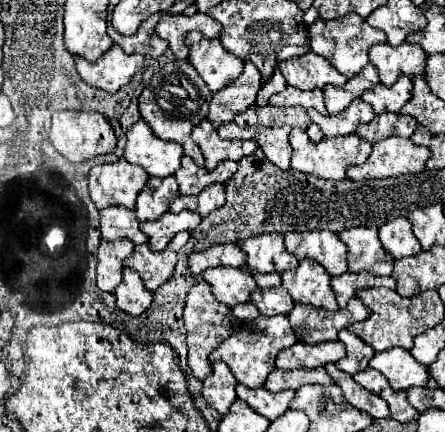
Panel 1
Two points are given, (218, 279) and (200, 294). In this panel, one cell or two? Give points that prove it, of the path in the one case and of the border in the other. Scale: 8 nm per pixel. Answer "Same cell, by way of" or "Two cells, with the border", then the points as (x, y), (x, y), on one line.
Two cells, with the border (198, 280), (207, 282), (210, 285), (214, 298), (232, 309)

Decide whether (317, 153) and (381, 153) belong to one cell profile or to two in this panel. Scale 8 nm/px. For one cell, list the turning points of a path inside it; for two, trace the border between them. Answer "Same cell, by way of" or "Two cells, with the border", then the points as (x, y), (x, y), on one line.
Two cells, with the border (347, 177), (346, 172), (348, 168), (366, 162), (366, 160), (370, 157), (370, 154), (372, 153), (373, 145)

